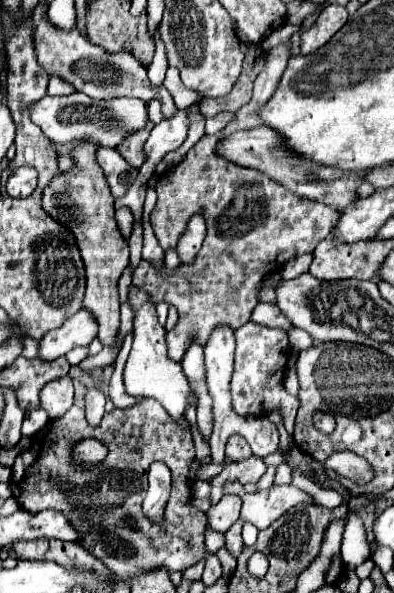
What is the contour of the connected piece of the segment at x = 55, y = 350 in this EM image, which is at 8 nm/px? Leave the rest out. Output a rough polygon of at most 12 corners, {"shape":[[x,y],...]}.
{"shape":[[78,310],[40,340],[40,360],[56,360],[96,338],[96,318]]}

